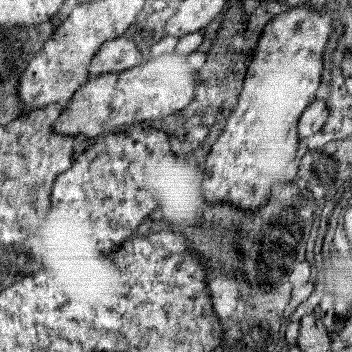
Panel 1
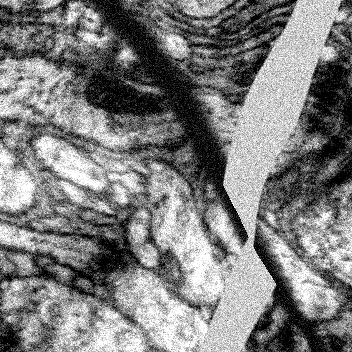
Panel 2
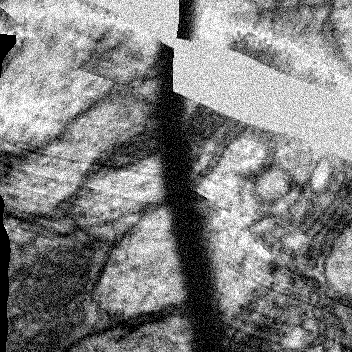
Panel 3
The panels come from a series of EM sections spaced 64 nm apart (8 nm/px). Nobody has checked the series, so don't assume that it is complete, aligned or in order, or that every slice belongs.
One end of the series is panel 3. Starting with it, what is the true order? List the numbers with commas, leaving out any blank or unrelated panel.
3, 2, 1

